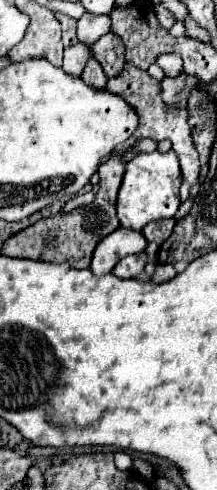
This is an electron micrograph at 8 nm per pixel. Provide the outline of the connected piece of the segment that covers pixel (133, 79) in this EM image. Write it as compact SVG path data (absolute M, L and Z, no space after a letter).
M126 64L124 70L122 70L116 78L109 79L106 88L109 92L112 92L112 94L122 96L122 98L136 110L136 114L138 114L138 118L140 118L140 124L138 124L136 132L132 134L132 138L128 138L126 142L118 144L112 154L108 154L108 156L102 158L102 162L110 160L110 156L114 156L114 154L124 154L128 148L132 148L134 144L138 144L138 142L144 140L144 138L152 138L152 140L156 140L156 142L168 138L168 140L174 144L172 150L176 152L176 156L178 156L178 160L180 160L180 170L182 170L180 200L182 200L182 202L188 200L190 186L198 180L198 172L200 172L198 152L196 152L196 148L194 148L194 144L192 144L192 140L190 140L190 126L188 126L188 122L186 122L186 120L188 120L188 110L178 110L178 108L172 108L172 106L168 108L168 104L160 98L160 90L162 90L162 88L160 88L160 82L154 80L154 78L150 78L146 70L140 72L140 68L136 68L136 66L132 66L132 64Z

